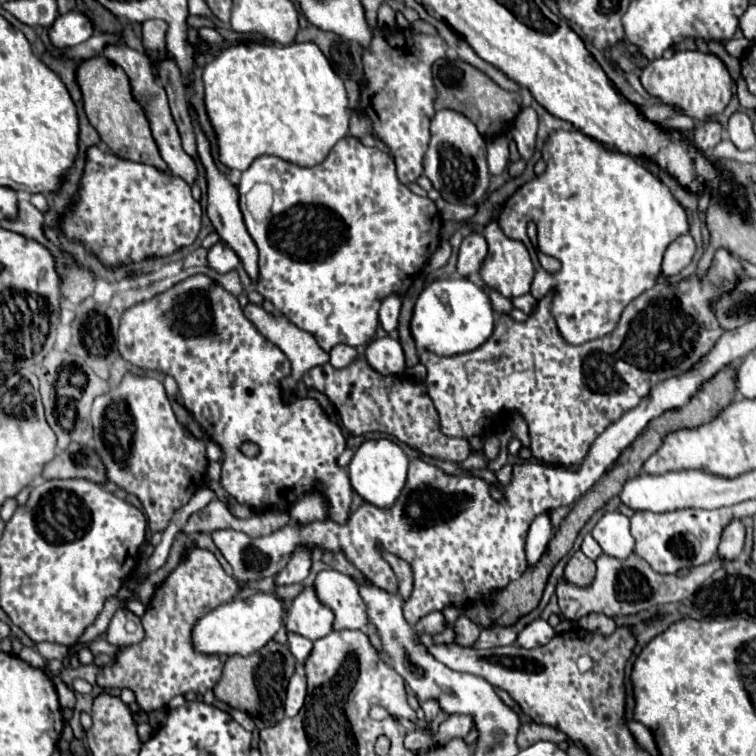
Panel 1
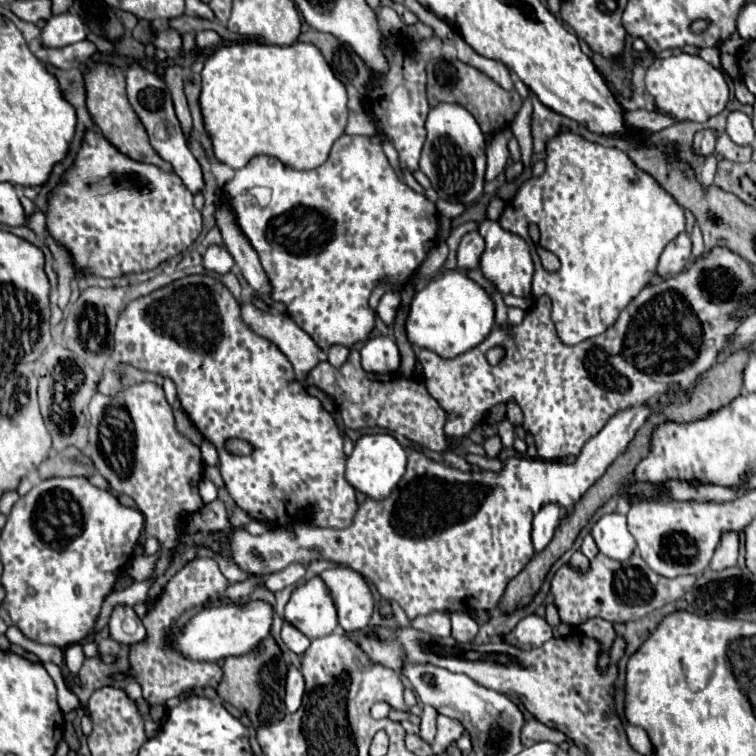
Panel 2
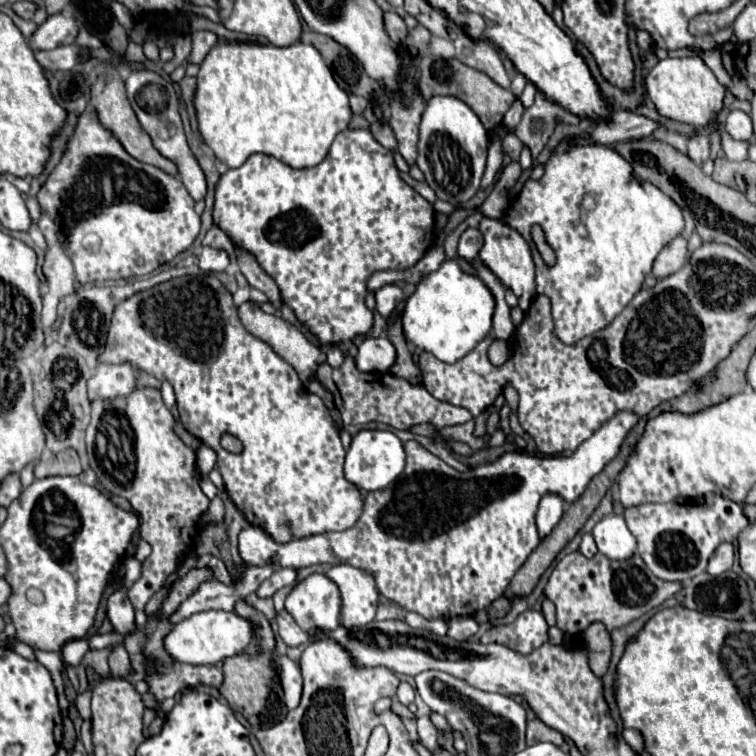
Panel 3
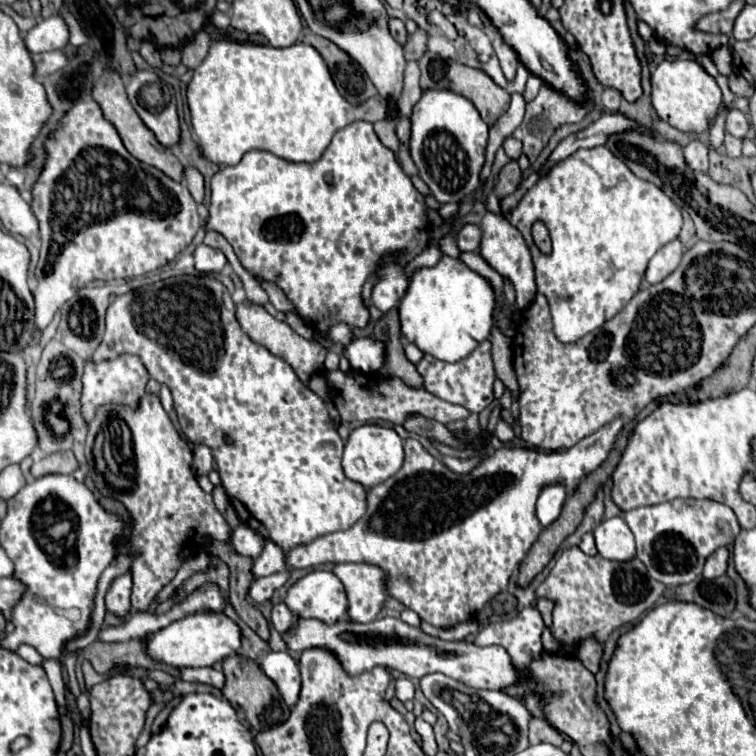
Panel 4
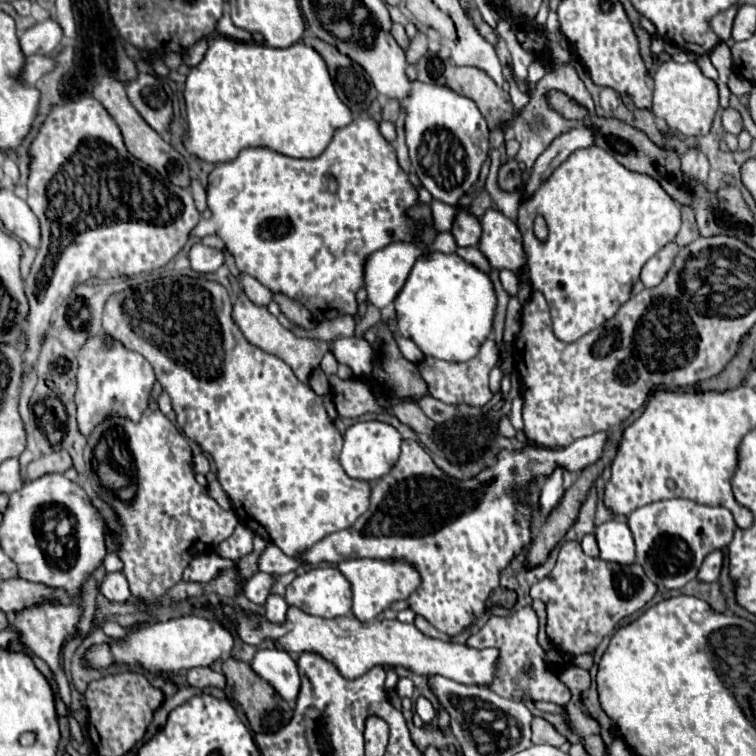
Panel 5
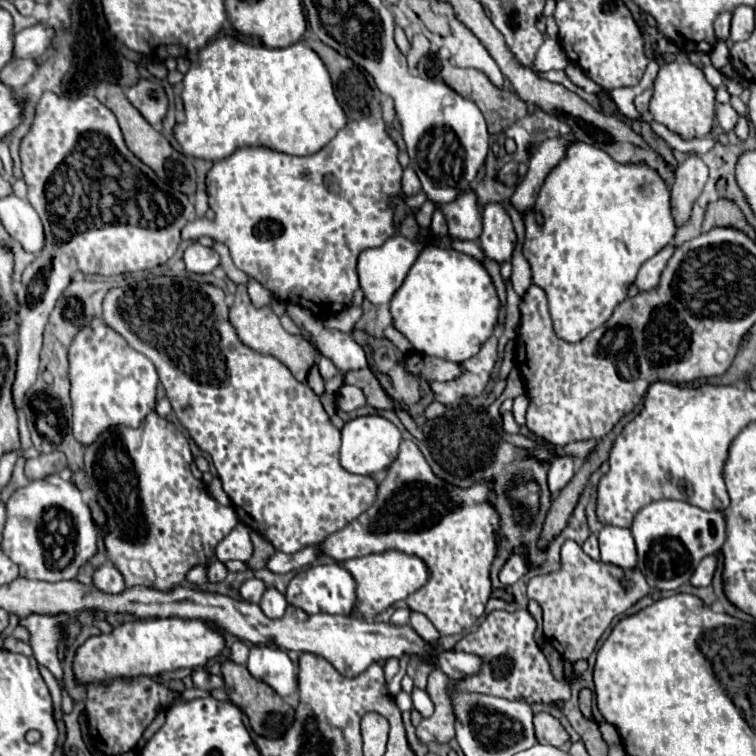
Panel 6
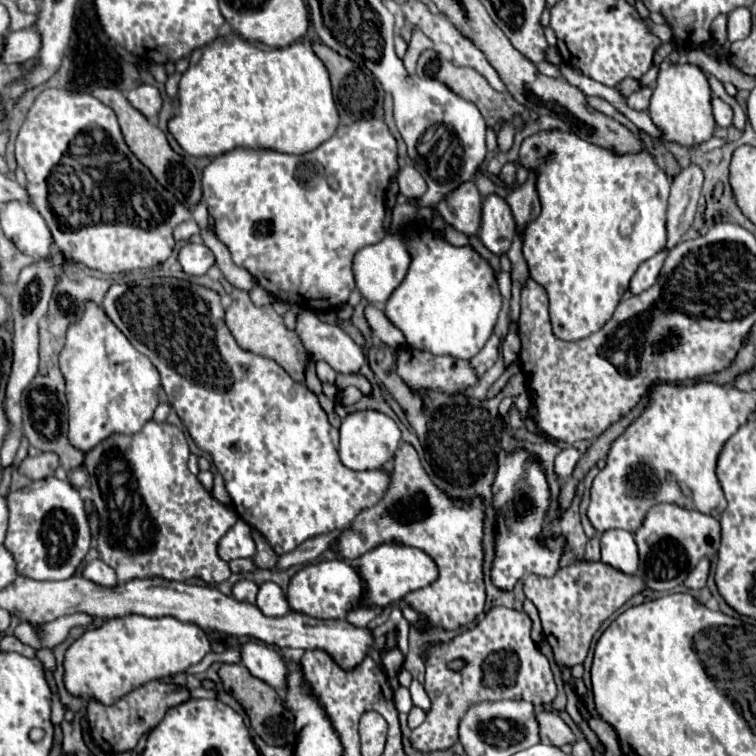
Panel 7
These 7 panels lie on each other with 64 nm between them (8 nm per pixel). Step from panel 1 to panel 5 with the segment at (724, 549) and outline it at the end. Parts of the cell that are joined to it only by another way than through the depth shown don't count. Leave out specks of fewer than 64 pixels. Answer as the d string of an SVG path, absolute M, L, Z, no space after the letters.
M716 550L712 554L708 554L700 566L700 572L698 572L698 580L700 582L714 582L718 580L720 576L720 570L722 570L722 562L724 562L724 552L722 550Z

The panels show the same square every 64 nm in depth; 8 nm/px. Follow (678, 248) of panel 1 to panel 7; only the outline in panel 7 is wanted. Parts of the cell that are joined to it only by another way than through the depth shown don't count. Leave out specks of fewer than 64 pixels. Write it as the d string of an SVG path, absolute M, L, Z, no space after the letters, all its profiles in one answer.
M662 250L662 252L658 252L656 256L652 256L650 260L646 260L646 262L636 270L636 274L634 274L632 280L630 280L630 290L632 290L632 294L640 294L640 292L648 290L648 288L658 280L666 256L668 256L668 250Z

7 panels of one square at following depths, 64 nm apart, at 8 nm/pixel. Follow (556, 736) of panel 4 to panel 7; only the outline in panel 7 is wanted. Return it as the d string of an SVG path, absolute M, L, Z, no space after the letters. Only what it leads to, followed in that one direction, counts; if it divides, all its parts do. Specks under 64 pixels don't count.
M540 712L536 716L538 724L540 724L540 742L542 744L552 744L552 746L564 746L564 744L572 744L574 742L574 734L572 730L562 722L562 718L558 714L552 712Z

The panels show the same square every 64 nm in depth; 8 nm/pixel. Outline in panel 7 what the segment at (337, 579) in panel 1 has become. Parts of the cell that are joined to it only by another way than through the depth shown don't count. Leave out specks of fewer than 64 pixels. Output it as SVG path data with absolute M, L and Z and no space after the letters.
M382 544L378 548L354 558L350 562L350 566L366 582L362 608L372 608L372 606L384 608L392 602L402 600L408 592L420 590L438 578L438 568L430 556L426 556L418 548L408 548L408 546L400 546L400 544Z

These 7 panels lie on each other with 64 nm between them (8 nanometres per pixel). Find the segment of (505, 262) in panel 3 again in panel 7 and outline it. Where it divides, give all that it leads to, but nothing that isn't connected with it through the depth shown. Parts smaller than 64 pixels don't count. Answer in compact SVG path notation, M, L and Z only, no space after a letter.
M486 196L482 202L482 228L478 238L482 244L496 256L502 256L510 250L512 238L516 234L514 216L500 196Z

